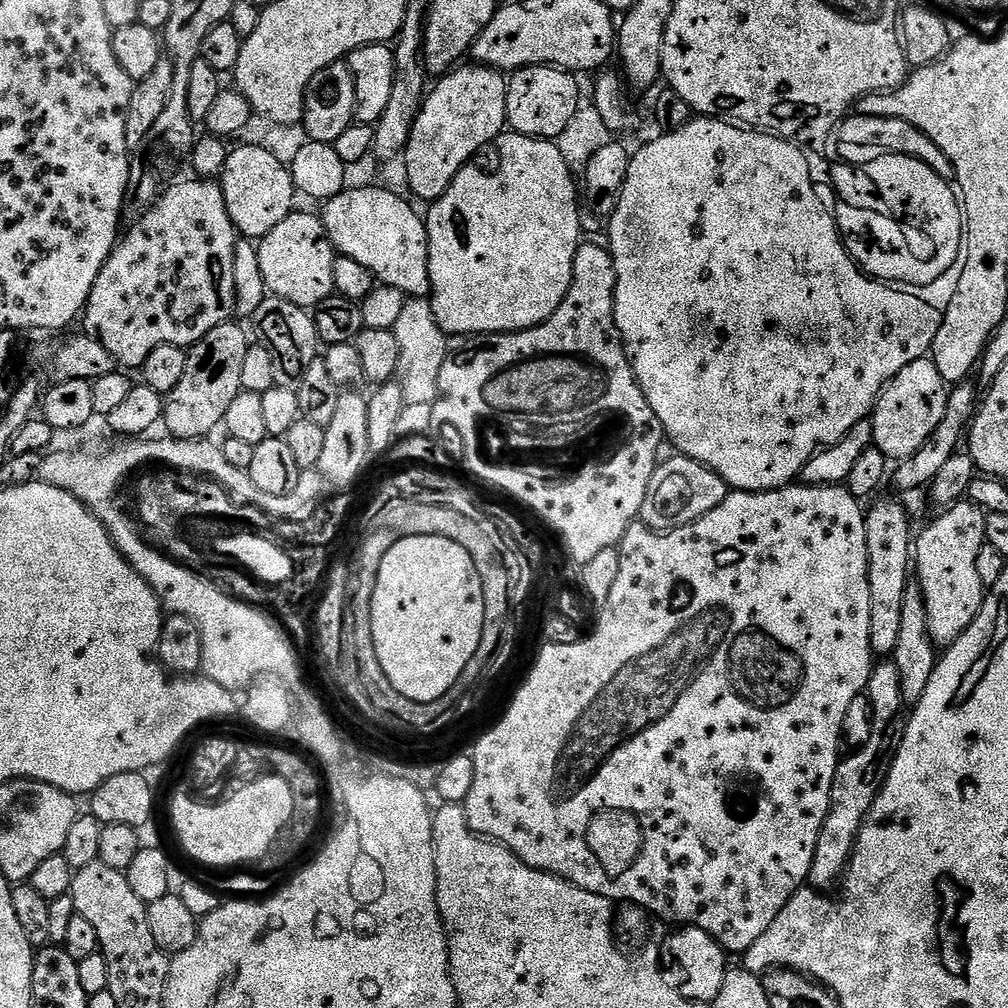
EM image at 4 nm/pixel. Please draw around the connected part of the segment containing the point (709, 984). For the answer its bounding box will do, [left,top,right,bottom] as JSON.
[660,925,728,1004]

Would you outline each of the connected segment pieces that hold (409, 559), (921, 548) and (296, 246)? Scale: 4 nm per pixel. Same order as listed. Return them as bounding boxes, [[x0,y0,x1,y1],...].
[[372,536,486,704],[914,502,986,649],[257,210,338,309]]

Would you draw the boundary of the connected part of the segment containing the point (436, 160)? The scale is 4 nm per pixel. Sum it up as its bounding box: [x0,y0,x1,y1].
[402,62,508,202]

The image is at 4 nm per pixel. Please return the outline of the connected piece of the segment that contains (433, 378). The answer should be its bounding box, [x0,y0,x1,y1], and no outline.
[392,296,450,405]

